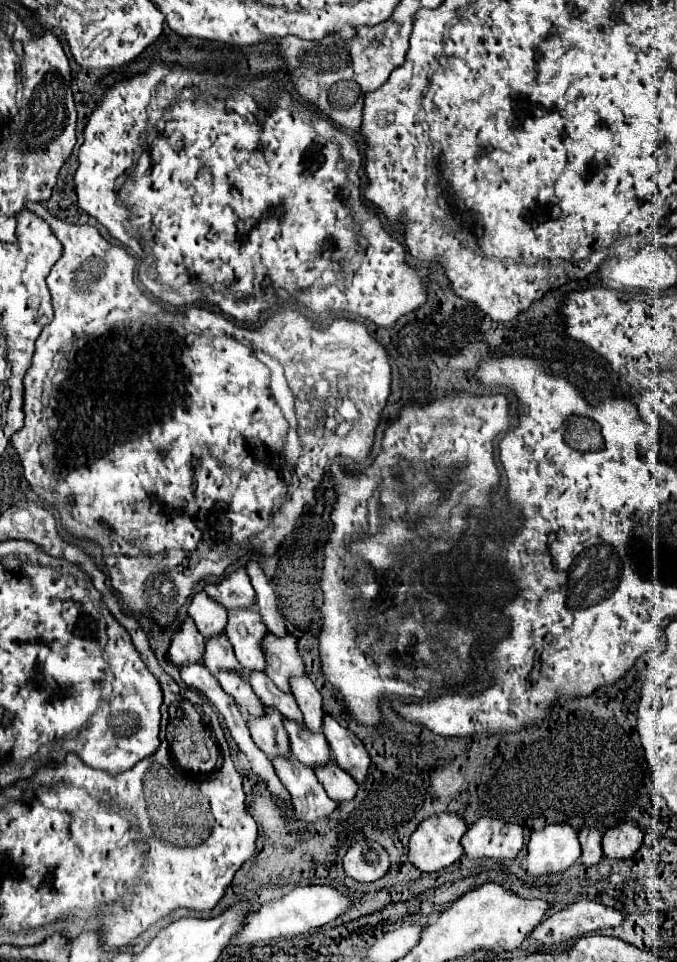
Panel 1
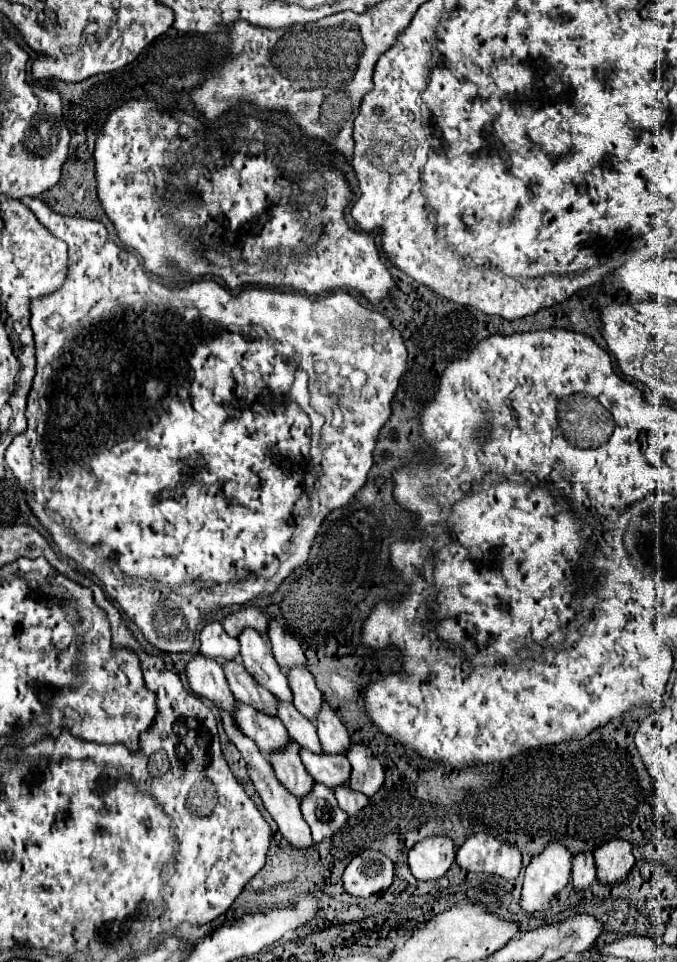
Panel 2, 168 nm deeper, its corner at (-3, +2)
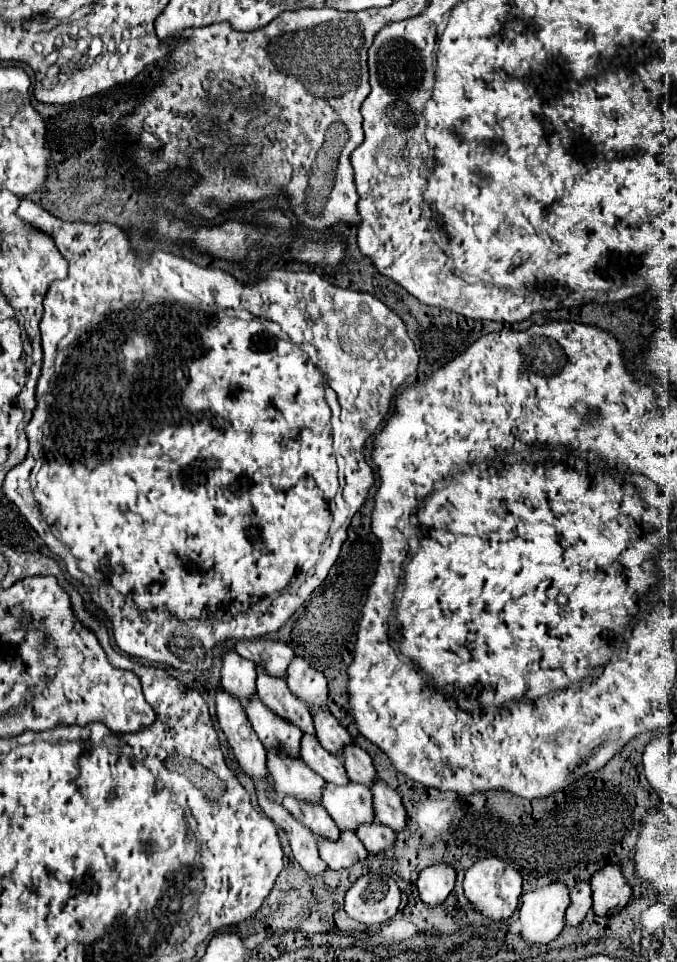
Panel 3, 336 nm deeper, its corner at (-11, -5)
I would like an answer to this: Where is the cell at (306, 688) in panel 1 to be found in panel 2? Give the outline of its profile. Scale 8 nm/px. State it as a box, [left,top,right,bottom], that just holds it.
[316,703,350,755]

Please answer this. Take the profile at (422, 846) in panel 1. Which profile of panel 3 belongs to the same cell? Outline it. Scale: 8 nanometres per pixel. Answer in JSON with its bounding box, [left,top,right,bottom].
[416,862,456,906]

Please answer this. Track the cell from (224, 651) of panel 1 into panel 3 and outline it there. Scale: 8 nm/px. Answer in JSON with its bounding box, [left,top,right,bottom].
[246,694,302,756]

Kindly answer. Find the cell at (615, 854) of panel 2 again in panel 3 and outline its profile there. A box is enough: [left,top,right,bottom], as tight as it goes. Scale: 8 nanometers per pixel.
[590,864,632,916]

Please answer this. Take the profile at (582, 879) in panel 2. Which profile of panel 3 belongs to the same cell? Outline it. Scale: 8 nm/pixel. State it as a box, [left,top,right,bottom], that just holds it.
[566,880,592,926]

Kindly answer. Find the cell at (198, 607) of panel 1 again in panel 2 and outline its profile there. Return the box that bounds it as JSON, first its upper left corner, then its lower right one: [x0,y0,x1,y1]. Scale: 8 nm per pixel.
[200,621,240,663]

